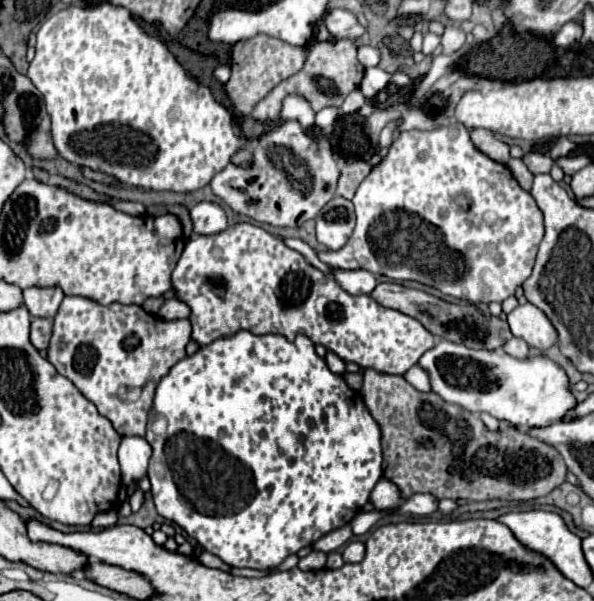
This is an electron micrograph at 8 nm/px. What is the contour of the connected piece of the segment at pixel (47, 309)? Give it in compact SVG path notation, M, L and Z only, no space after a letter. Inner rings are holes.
M26 288L24 290L24 304L32 316L52 318L56 316L64 292L60 288Z

